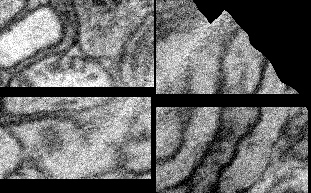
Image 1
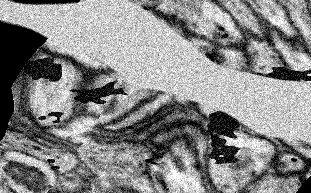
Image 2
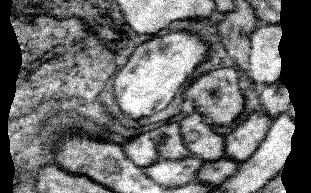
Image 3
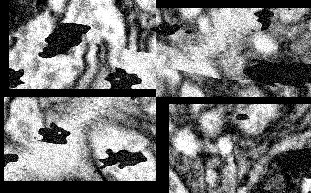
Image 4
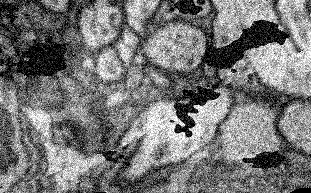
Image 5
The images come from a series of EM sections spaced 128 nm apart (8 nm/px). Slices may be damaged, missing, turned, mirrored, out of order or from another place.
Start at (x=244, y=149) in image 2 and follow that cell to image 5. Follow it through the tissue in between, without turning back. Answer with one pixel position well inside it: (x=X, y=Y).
(x=177, y=47)

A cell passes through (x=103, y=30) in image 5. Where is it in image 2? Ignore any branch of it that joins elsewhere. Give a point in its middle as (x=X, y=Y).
(x=200, y=14)

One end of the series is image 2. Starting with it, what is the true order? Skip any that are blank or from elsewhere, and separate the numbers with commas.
2, 1, 3, 5, 4

